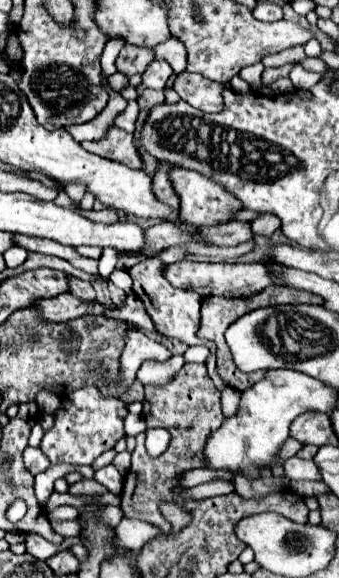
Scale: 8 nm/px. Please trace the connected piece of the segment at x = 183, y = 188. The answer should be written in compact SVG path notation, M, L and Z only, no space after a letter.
M174 168L170 172L170 178L174 182L176 192L180 194L182 202L180 202L180 210L182 210L182 218L186 222L192 222L194 226L218 226L218 224L226 224L234 218L236 212L244 210L244 206L230 196L228 190L222 190L222 186L218 186L218 182L206 178L204 174L198 174L194 170L186 170L186 168Z

